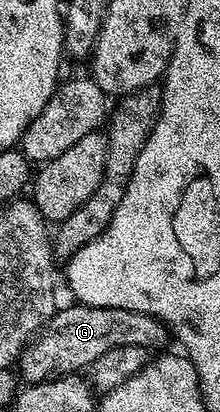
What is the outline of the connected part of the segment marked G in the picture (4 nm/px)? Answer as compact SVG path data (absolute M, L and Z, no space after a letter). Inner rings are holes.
M74 305L56 310L49 329L44 330L30 345L23 348L17 364L17 375L24 384L43 383L61 375L74 375L90 368L97 357L109 353L109 349L121 349L121 345L146 347L148 352L159 353L173 336L167 324L149 313L137 313L133 309L112 307L84 307Z

